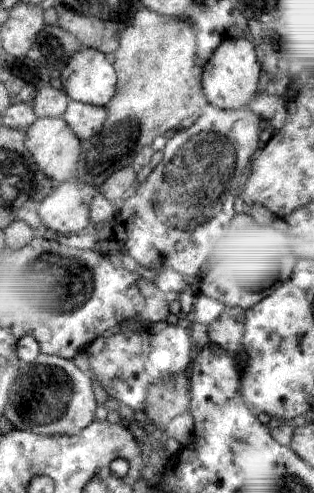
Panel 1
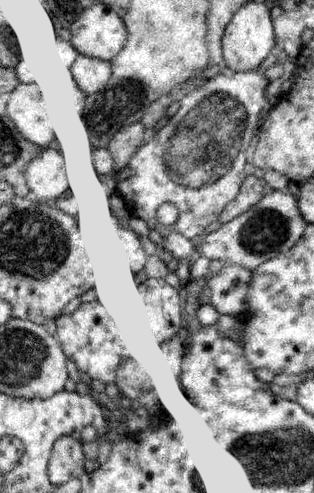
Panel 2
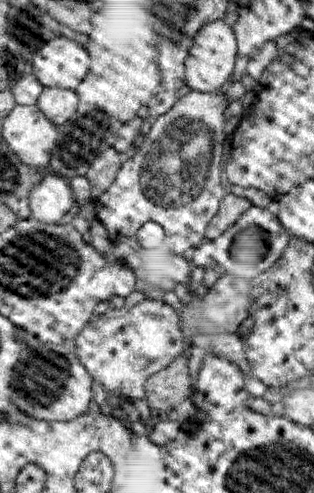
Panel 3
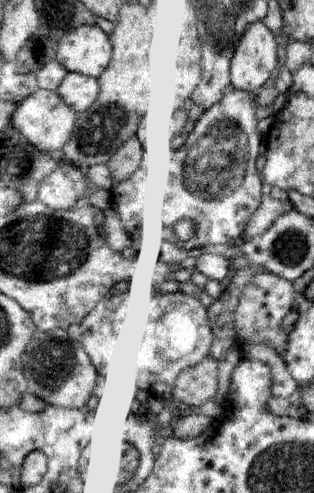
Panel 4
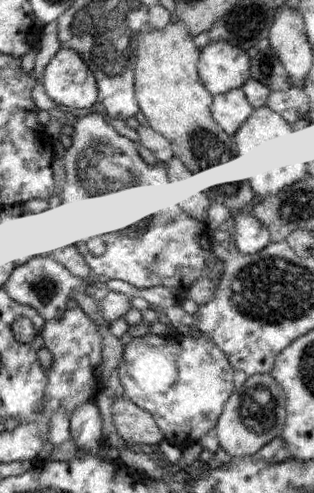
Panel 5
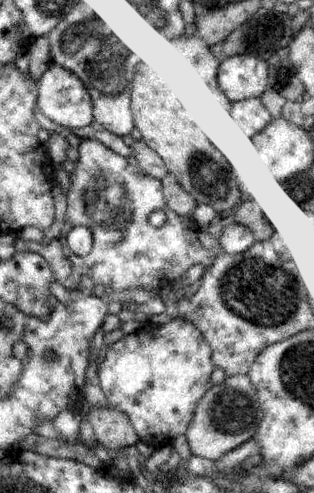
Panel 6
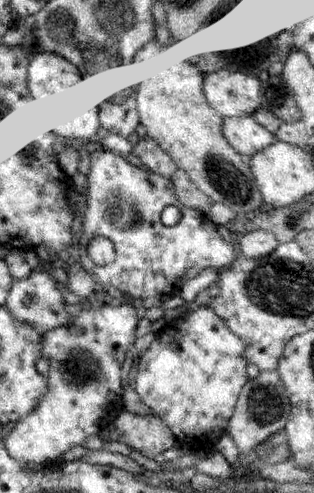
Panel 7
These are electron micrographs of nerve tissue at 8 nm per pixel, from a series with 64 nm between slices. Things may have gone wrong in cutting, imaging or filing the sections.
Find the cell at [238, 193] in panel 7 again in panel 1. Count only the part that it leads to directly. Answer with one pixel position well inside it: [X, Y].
[158, 85]

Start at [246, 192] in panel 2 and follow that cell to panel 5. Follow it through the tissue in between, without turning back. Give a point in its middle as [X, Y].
[66, 254]

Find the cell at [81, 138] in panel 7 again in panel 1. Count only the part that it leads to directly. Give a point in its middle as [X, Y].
[230, 77]

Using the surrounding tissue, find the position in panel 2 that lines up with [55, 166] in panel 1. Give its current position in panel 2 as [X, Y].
[36, 129]

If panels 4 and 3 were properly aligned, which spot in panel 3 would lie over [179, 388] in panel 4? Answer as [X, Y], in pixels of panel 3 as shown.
[153, 395]

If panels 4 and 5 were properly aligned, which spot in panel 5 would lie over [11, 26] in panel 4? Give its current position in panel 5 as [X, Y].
[296, 39]

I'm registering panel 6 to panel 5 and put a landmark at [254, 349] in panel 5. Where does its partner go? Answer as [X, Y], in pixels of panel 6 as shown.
[236, 347]

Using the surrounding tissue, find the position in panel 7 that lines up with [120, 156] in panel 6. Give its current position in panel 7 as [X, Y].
[128, 160]

